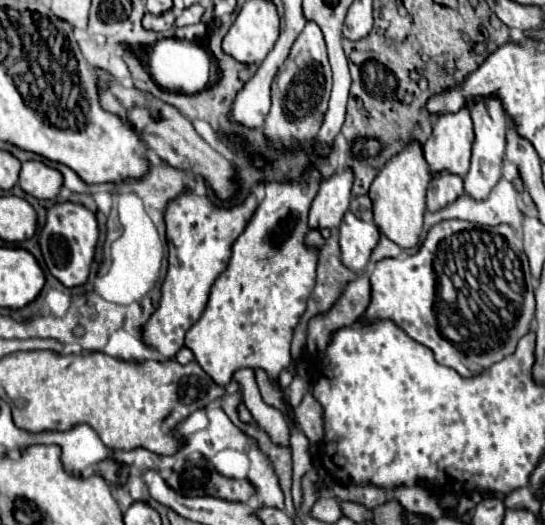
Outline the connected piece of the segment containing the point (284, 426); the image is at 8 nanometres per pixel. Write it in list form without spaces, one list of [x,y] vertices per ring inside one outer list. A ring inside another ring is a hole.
[[[238,369],[234,373],[234,381],[240,383],[240,387],[244,391],[244,405],[248,407],[252,417],[258,421],[258,425],[264,427],[276,443],[288,445],[288,437],[290,437],[288,423],[286,423],[282,411],[278,411],[262,401],[256,379],[254,379],[254,371],[252,369]]]

